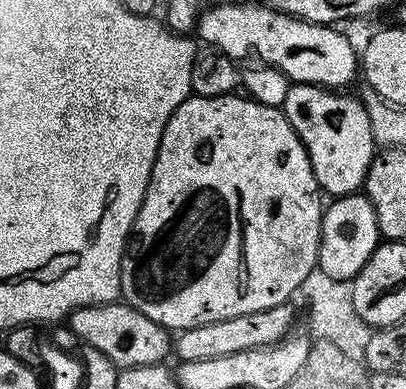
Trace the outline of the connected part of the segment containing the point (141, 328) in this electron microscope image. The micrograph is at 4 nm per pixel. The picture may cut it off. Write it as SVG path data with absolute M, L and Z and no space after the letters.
M113 303L110 305L87 305L81 309L75 309L66 318L66 324L71 328L80 340L81 346L89 345L94 351L102 351L110 363L114 363L117 370L129 369L130 367L146 367L147 365L159 365L167 362L174 349L174 337L163 325L154 323L142 311L138 311L133 305L127 303Z

